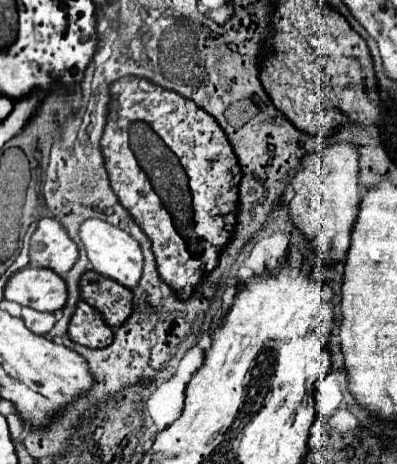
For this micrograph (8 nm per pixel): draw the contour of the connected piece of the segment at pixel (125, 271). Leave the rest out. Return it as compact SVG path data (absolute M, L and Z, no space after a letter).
M87 219L81 223L79 235L81 235L81 241L85 245L87 257L99 275L109 277L127 289L137 287L137 283L143 275L143 251L139 247L139 243L127 231L113 227L101 219Z

